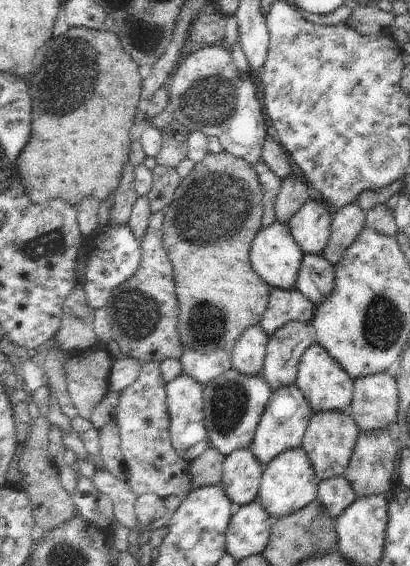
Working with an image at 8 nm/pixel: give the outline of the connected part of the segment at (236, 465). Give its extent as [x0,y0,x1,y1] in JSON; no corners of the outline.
[220,447,262,508]

